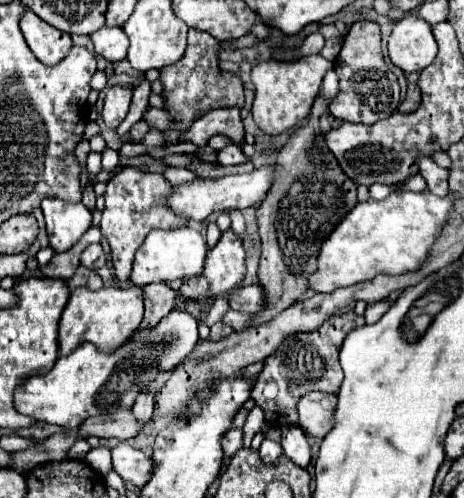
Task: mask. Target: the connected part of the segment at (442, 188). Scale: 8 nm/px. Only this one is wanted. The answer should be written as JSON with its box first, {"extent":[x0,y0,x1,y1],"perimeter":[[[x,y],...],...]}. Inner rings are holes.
{"extent":[418,157,448,197],"perimeter":[[[420,157],[418,167],[420,175],[426,179],[426,185],[434,195],[442,197],[448,193],[448,169],[438,167],[430,157]]]}

